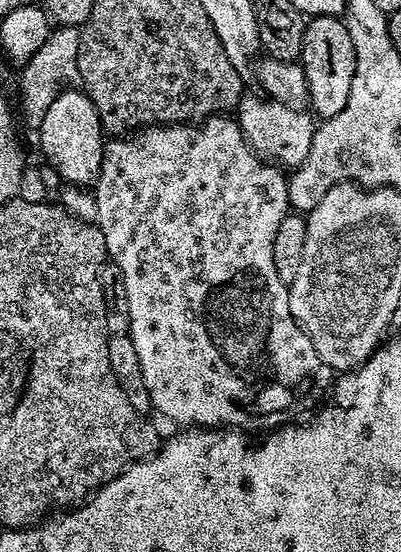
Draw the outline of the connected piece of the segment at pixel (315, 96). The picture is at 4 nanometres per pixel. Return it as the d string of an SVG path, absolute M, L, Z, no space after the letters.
M314 16L306 23L305 32L301 35L301 50L299 53L301 68L305 71L304 87L307 89L307 100L321 120L330 120L335 114L347 106L347 94L351 92L351 78L355 78L355 46L351 46L351 34L347 30L341 16Z

